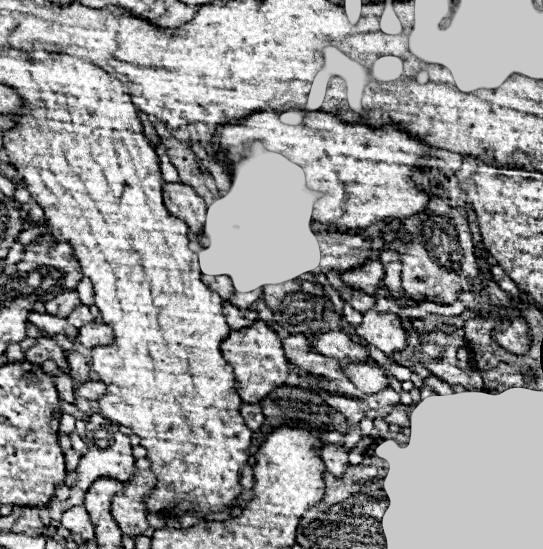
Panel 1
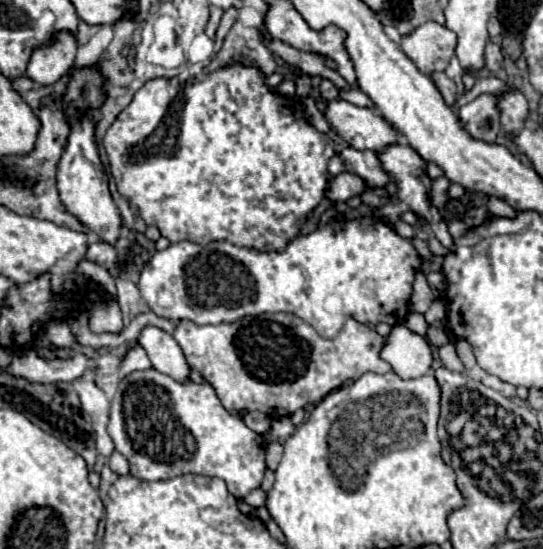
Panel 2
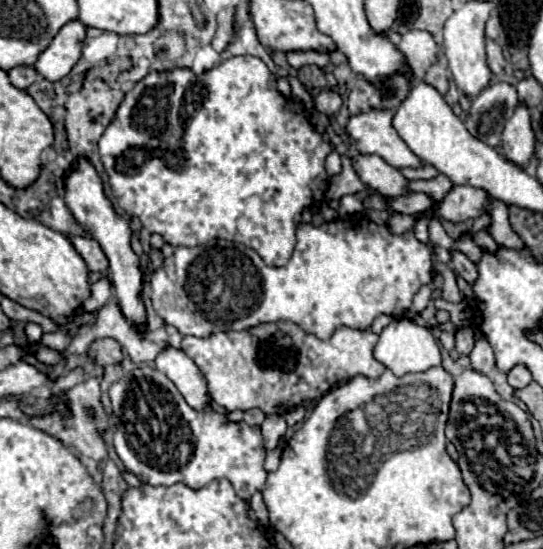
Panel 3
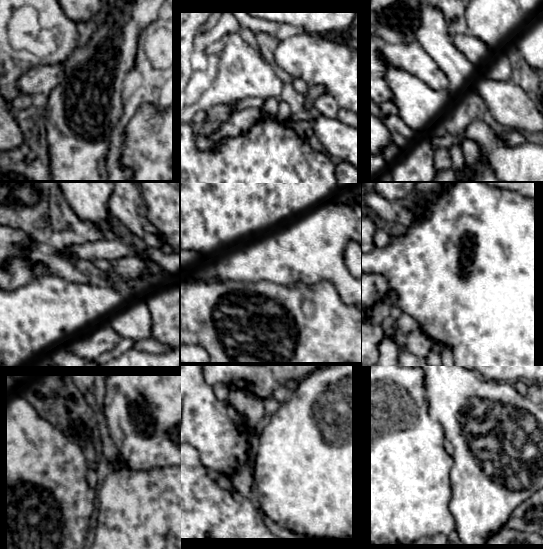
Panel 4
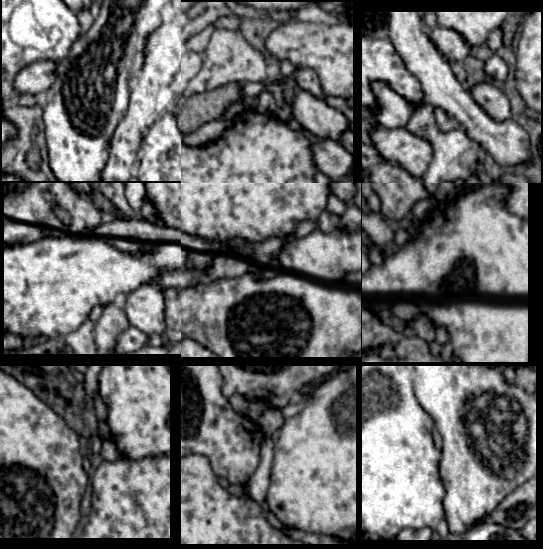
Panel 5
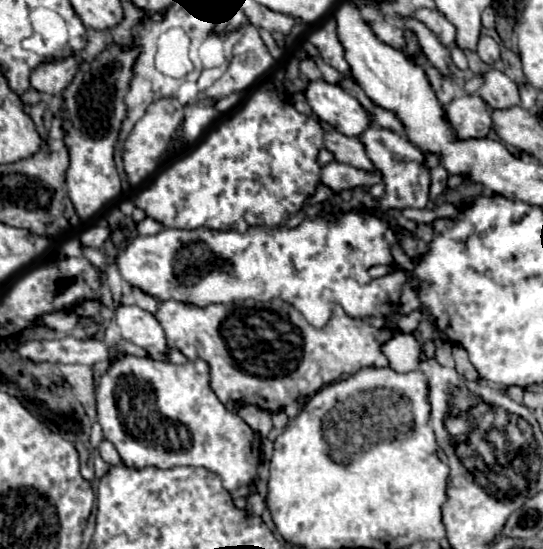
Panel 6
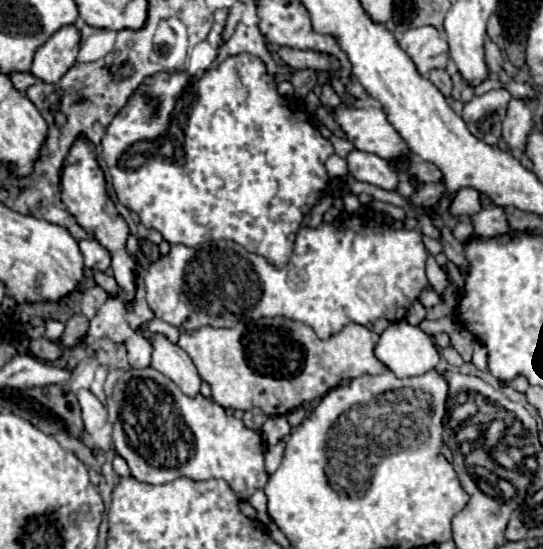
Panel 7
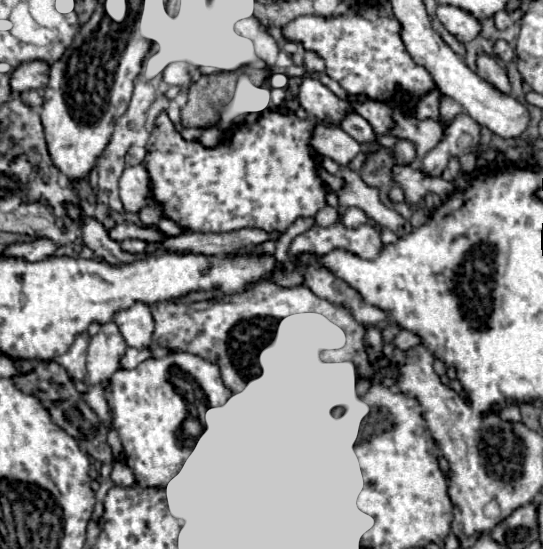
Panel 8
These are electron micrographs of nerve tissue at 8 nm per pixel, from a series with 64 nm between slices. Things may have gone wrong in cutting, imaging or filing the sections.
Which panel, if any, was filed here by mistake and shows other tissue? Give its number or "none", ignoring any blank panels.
1

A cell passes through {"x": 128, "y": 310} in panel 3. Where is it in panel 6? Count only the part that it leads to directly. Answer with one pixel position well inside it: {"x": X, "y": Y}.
{"x": 94, "y": 103}

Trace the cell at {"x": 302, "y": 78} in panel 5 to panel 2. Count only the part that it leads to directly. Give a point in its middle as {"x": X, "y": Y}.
{"x": 328, "y": 91}

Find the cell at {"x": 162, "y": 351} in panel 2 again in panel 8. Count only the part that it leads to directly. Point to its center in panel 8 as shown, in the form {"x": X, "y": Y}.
{"x": 136, "y": 325}

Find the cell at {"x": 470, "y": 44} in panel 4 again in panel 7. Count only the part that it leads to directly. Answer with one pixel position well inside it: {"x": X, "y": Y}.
{"x": 428, "y": 48}

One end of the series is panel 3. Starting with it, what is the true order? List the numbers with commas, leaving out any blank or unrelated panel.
3, 7, 2, 6, 4, 5, 8

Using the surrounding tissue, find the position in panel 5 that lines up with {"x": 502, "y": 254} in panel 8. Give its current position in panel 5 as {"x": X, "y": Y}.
{"x": 483, "y": 270}

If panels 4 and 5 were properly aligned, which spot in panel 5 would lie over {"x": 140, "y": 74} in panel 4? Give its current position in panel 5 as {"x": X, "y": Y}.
{"x": 141, "y": 74}

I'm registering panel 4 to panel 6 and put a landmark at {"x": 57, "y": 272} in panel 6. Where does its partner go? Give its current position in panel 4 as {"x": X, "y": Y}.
{"x": 83, "y": 306}

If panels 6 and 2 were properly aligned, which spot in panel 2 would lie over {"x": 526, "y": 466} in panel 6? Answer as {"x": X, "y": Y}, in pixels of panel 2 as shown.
{"x": 528, "y": 468}

